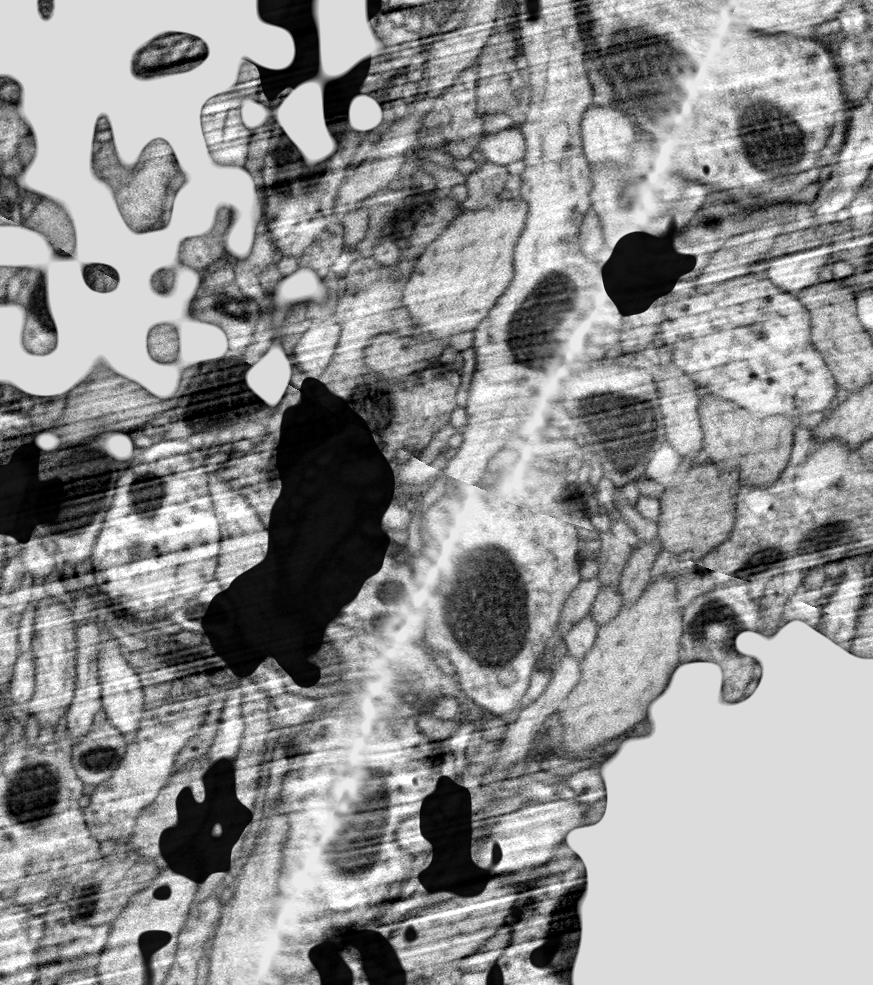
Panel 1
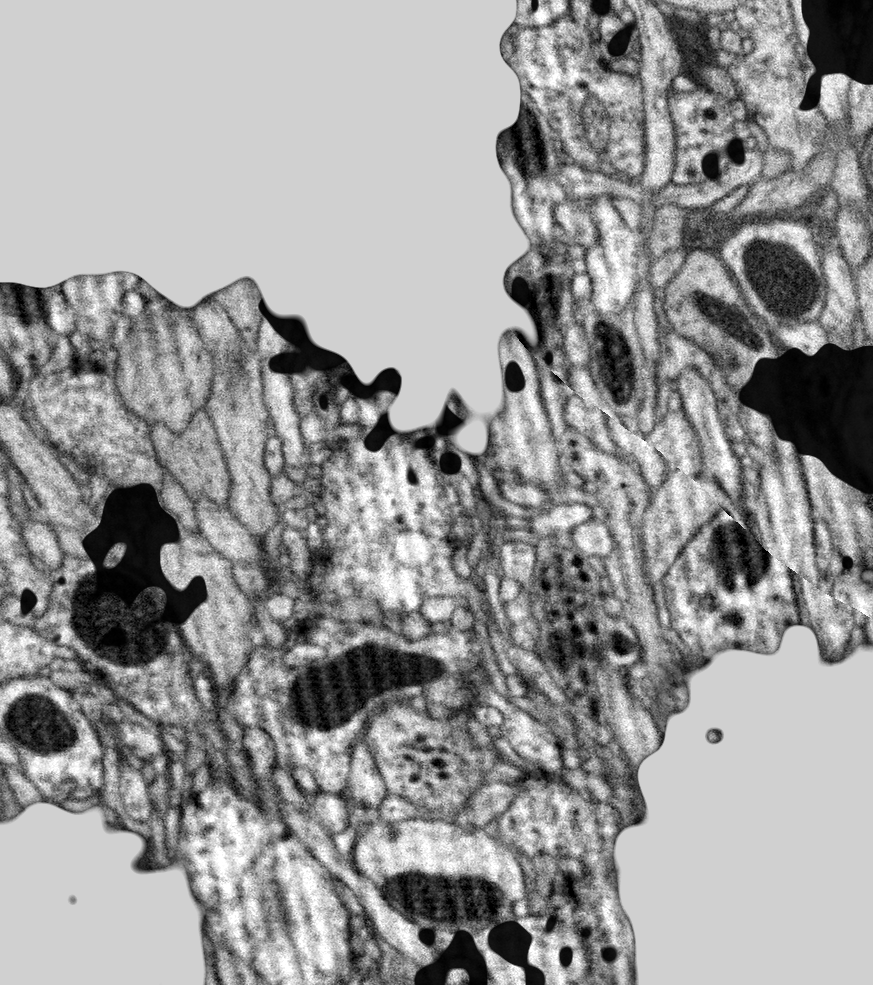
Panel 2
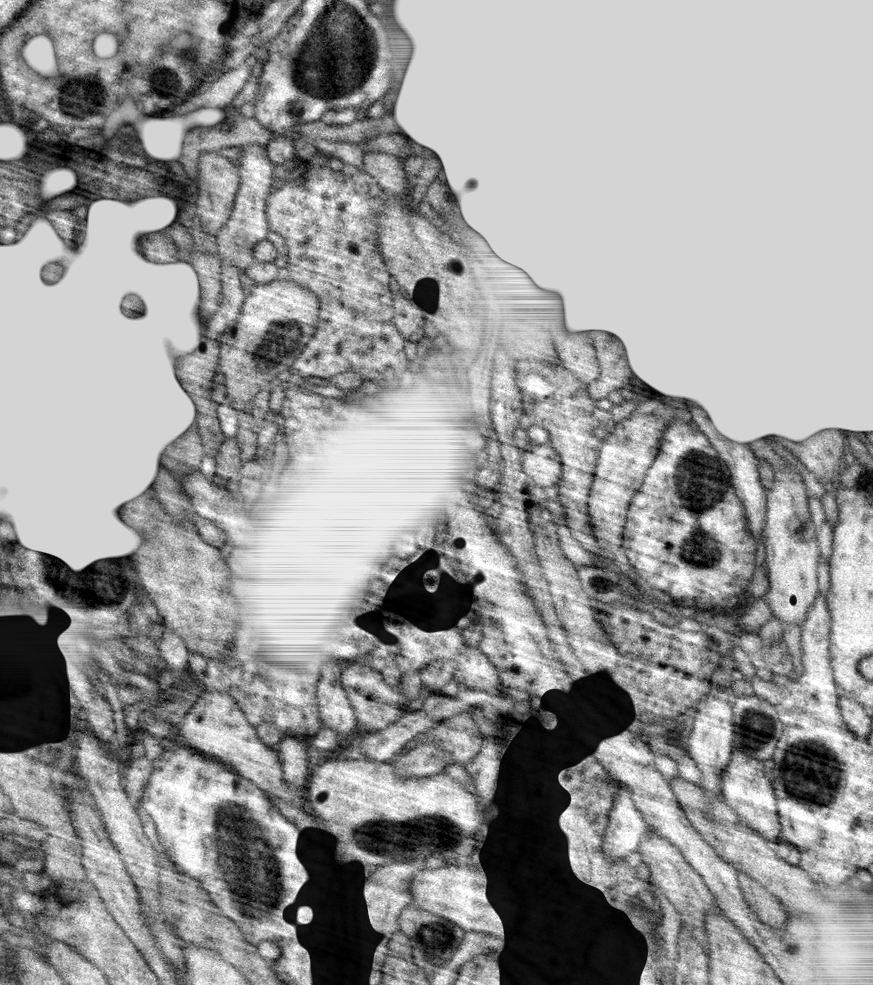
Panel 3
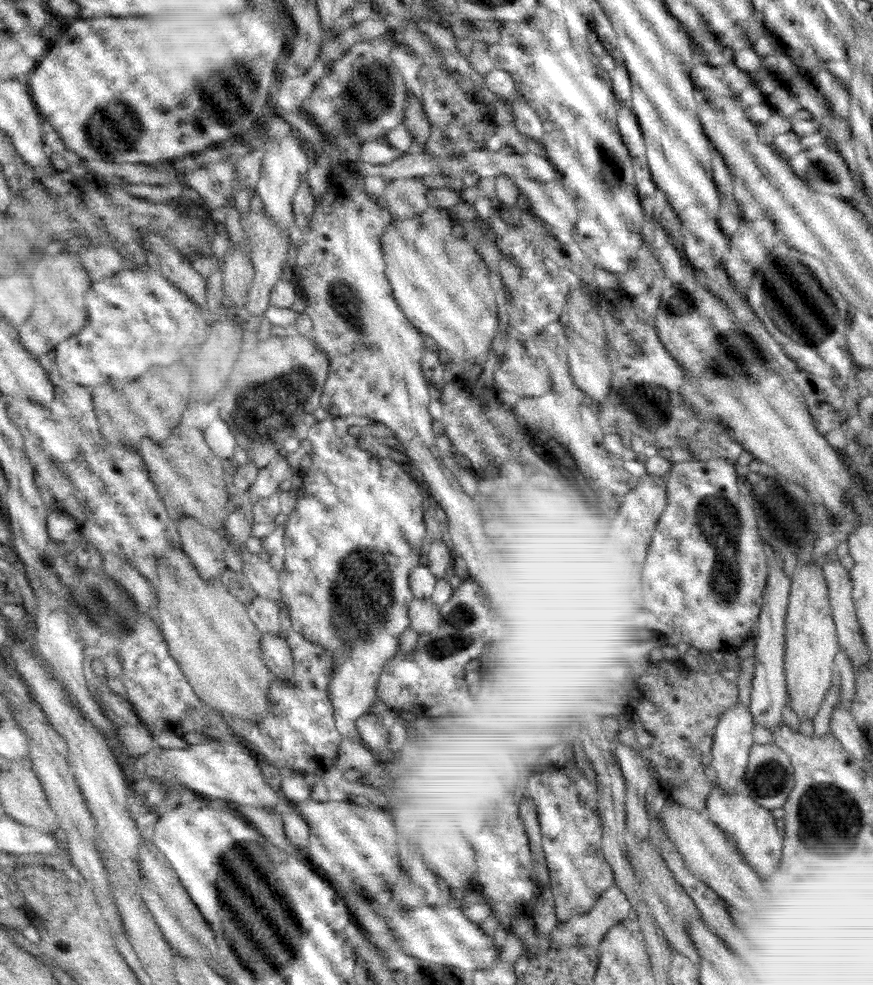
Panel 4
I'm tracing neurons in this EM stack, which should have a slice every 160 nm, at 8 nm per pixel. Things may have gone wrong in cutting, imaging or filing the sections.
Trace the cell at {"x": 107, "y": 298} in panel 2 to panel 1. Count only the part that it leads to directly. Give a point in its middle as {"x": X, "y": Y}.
{"x": 843, "y": 344}

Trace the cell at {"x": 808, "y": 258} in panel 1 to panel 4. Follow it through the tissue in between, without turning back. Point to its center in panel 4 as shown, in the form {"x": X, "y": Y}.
{"x": 103, "y": 262}

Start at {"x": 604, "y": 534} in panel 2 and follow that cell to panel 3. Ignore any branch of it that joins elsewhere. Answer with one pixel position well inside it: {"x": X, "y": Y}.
{"x": 541, "y": 463}

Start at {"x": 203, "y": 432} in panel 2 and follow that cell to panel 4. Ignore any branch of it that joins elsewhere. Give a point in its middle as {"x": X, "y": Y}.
{"x": 189, "y": 479}

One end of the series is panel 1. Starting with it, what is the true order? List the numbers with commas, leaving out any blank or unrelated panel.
1, 4, 3, 2

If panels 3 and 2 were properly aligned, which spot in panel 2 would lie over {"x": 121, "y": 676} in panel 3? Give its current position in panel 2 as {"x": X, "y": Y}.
{"x": 154, "y": 726}

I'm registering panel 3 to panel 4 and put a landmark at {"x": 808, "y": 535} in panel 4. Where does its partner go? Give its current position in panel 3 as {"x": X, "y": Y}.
{"x": 788, "y": 483}

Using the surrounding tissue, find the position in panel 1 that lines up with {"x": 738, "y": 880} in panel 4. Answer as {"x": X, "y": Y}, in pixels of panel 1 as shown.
{"x": 123, "y": 861}

